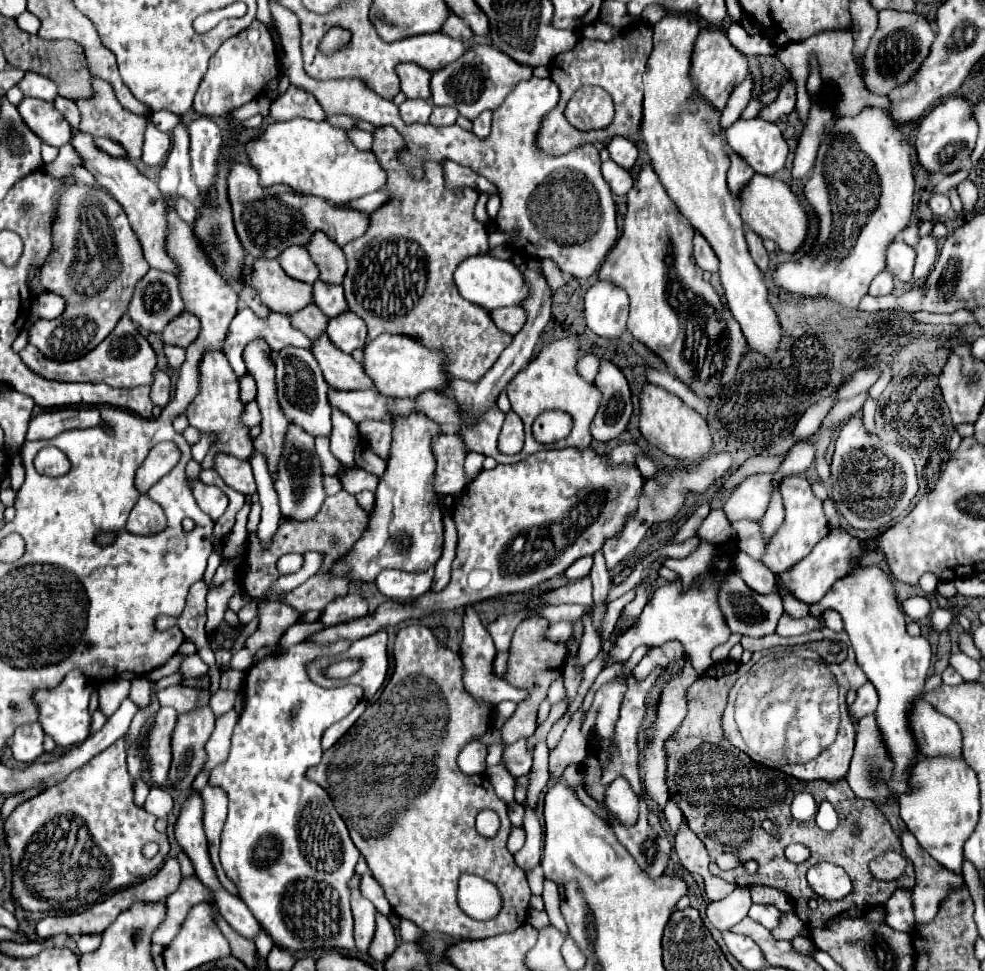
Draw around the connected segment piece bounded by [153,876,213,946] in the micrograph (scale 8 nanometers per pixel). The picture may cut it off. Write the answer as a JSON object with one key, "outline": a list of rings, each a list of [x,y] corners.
{"outline":[[[195,876],[183,878],[177,892],[173,892],[167,898],[167,908],[169,908],[167,918],[155,930],[153,944],[167,946],[177,936],[177,932],[181,930],[181,924],[185,922],[189,910],[199,902],[213,902],[213,898],[211,898],[211,894],[207,894],[207,888]]]}

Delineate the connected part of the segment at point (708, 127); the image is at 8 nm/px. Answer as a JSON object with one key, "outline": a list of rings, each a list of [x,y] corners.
{"outline":[[[667,14],[653,26],[653,52],[643,74],[645,102],[641,136],[651,156],[651,166],[667,194],[679,206],[681,214],[691,220],[693,228],[713,246],[719,258],[719,274],[729,310],[741,324],[747,344],[765,358],[773,358],[779,350],[783,328],[769,304],[763,274],[747,250],[743,220],[725,182],[729,148],[719,126],[721,112],[695,90],[691,80],[691,54],[697,34],[699,22],[691,14]]]}

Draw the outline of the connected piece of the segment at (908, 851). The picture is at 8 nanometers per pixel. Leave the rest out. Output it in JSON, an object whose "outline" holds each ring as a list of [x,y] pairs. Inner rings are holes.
{"outline":[[[903,828],[899,832],[899,840],[901,840],[901,846],[903,846],[903,854],[913,862],[915,866],[915,874],[917,874],[917,884],[913,888],[913,916],[915,916],[915,924],[921,926],[921,924],[927,924],[931,922],[931,918],[937,914],[937,908],[939,904],[947,898],[947,894],[959,886],[965,886],[965,880],[961,874],[955,874],[955,872],[949,872],[945,866],[941,866],[937,860],[933,860],[923,848],[921,844],[917,842],[917,838],[907,830]]]}

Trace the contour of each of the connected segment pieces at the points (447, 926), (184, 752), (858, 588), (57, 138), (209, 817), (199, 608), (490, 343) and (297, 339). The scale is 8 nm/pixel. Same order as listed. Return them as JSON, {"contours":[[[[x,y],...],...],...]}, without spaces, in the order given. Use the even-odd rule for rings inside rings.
{"contours":[[[[405,626],[401,628],[401,632],[397,634],[395,638],[395,646],[393,646],[393,656],[395,656],[395,672],[391,676],[391,680],[387,682],[387,686],[383,688],[381,696],[365,710],[365,714],[349,728],[349,732],[329,750],[323,752],[323,758],[317,766],[313,766],[309,770],[309,778],[319,782],[329,794],[331,794],[331,800],[335,802],[335,808],[339,810],[339,816],[347,822],[347,828],[349,828],[349,834],[351,834],[351,840],[353,844],[359,848],[359,852],[363,854],[363,858],[367,860],[369,864],[369,870],[373,874],[373,878],[381,884],[383,892],[385,892],[385,898],[389,900],[393,912],[399,916],[399,918],[407,918],[411,920],[413,924],[417,924],[421,930],[425,932],[441,932],[453,940],[459,940],[459,938],[489,938],[489,936],[499,936],[503,932],[513,932],[517,930],[519,926],[525,924],[527,920],[527,910],[529,910],[529,898],[531,898],[531,890],[529,890],[529,884],[527,884],[527,876],[525,872],[515,864],[513,860],[513,854],[505,848],[505,838],[511,830],[511,822],[507,818],[507,804],[495,794],[491,782],[487,776],[467,776],[459,770],[457,766],[457,756],[459,752],[473,740],[479,740],[483,734],[487,734],[493,726],[493,708],[491,704],[479,704],[475,702],[475,698],[463,688],[463,662],[459,658],[457,652],[451,652],[449,648],[443,648],[439,646],[437,638],[433,636],[433,632],[425,626]],[[481,808],[493,808],[499,818],[501,818],[501,828],[499,828],[499,834],[491,840],[485,840],[483,836],[477,834],[475,830],[475,816]],[[461,874],[475,874],[475,876],[483,876],[485,880],[493,882],[499,890],[501,890],[501,896],[503,896],[503,910],[499,916],[495,916],[493,920],[489,922],[473,922],[457,904],[457,882],[459,882],[459,876]]],[[[209,706],[195,708],[183,716],[173,732],[173,764],[169,782],[179,790],[189,790],[205,764],[205,744],[213,732],[215,716]]],[[[855,562],[853,570],[845,578],[839,578],[829,588],[829,592],[809,608],[809,612],[821,616],[823,610],[829,608],[841,614],[857,662],[879,692],[879,706],[875,714],[887,750],[895,762],[895,772],[889,786],[897,798],[907,792],[907,768],[911,764],[911,758],[917,756],[917,746],[909,730],[907,714],[911,702],[923,694],[923,684],[931,666],[931,646],[923,636],[907,634],[905,614],[895,596],[895,584],[891,576],[879,566],[863,566],[861,562]]],[[[23,98],[19,112],[27,126],[49,146],[69,144],[73,138],[73,128],[65,116],[55,108],[55,104],[39,98]]],[[[211,786],[201,790],[201,798],[203,798],[203,828],[209,840],[209,854],[211,854],[211,862],[219,874],[219,880],[223,882],[223,886],[227,886],[227,890],[237,892],[237,886],[227,878],[221,862],[219,862],[219,836],[227,818],[227,794],[223,794],[223,790],[215,790]]],[[[199,580],[189,588],[187,594],[187,606],[183,610],[183,614],[177,620],[177,626],[183,630],[185,640],[191,640],[197,646],[197,654],[203,658],[203,662],[207,662],[211,666],[209,670],[209,688],[215,694],[219,690],[219,670],[215,664],[215,656],[213,650],[207,642],[207,634],[205,634],[205,596],[207,596],[207,586]]],[[[379,126],[375,130],[373,150],[377,158],[381,158],[383,168],[387,170],[385,188],[391,190],[393,198],[391,202],[387,202],[387,206],[383,206],[383,210],[371,214],[371,226],[367,234],[355,242],[349,242],[343,248],[349,264],[347,278],[343,282],[345,298],[349,302],[349,310],[365,320],[369,330],[369,340],[377,338],[383,332],[411,334],[419,338],[427,348],[445,350],[447,372],[453,378],[477,382],[497,362],[501,352],[511,344],[511,336],[501,332],[493,324],[491,314],[485,308],[467,302],[459,294],[453,282],[453,272],[461,260],[489,252],[487,228],[473,216],[473,208],[479,194],[477,190],[471,190],[467,186],[449,188],[443,178],[443,166],[437,162],[425,162],[423,178],[415,180],[399,158],[399,152],[403,148],[405,148],[405,140],[393,126]]],[[[241,308],[237,312],[237,316],[233,318],[231,326],[229,326],[229,332],[227,332],[227,338],[225,338],[225,344],[223,344],[223,352],[231,364],[231,368],[235,370],[235,374],[243,376],[243,360],[241,360],[241,354],[243,354],[243,348],[255,340],[255,338],[263,338],[267,340],[267,344],[277,352],[285,346],[303,346],[307,350],[311,350],[311,340],[297,328],[291,326],[291,320],[285,316],[285,314],[279,314],[279,312],[269,312],[267,318],[259,318],[251,308]]]]}

